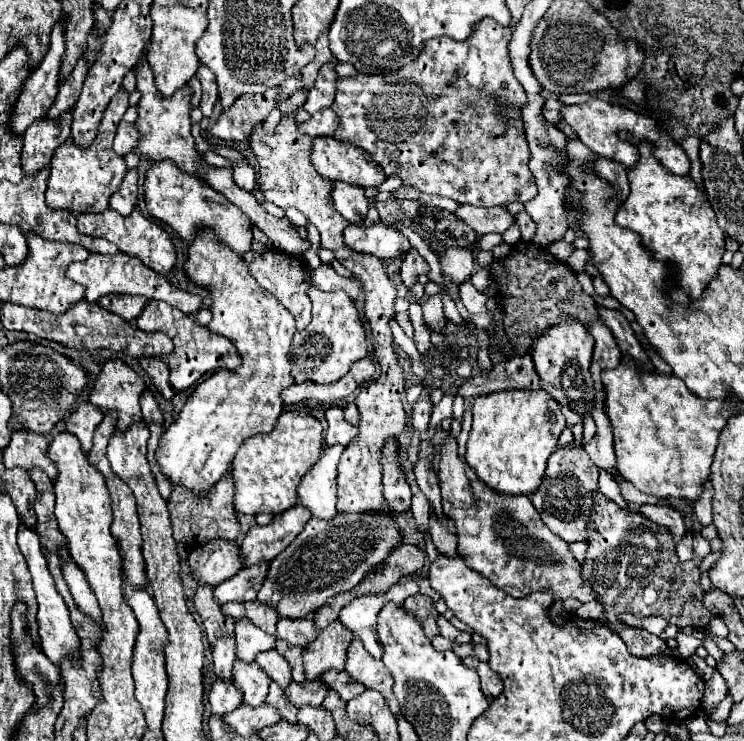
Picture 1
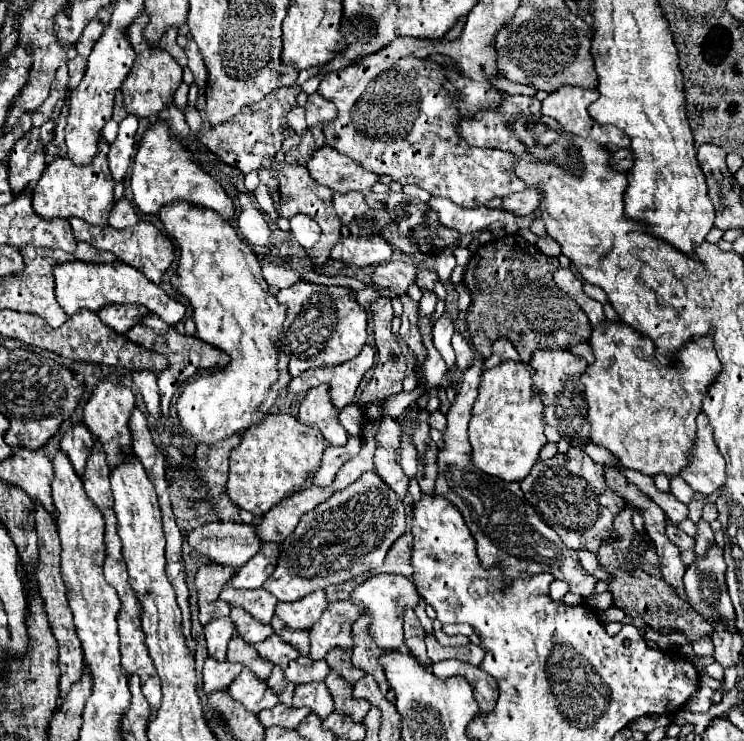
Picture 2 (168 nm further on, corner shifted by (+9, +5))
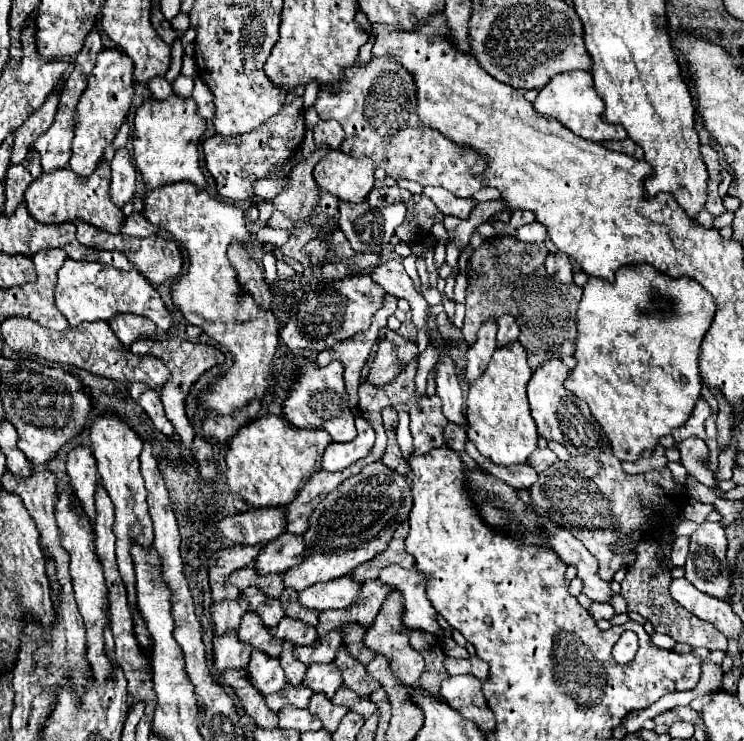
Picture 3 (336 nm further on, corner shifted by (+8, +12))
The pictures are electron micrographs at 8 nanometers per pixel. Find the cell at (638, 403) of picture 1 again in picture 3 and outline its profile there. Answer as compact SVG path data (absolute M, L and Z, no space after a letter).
M648 264L624 266L616 272L614 282L588 278L582 288L578 310L576 368L570 370L564 388L584 400L606 430L612 452L618 460L636 462L644 450L652 450L660 436L682 426L700 396L700 344L716 312L712 296L692 278L670 278Z

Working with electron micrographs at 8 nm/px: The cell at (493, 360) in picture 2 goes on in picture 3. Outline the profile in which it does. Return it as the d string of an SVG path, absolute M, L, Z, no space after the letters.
M504 314L498 318L498 346L514 342L518 338L518 324L514 316Z

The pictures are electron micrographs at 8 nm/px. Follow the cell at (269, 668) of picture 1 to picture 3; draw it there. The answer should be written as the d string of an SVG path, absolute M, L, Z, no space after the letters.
M284 616L276 628L272 628L274 636L290 640L294 646L310 646L318 640L318 632L314 626L304 624L300 620L294 620L290 616Z

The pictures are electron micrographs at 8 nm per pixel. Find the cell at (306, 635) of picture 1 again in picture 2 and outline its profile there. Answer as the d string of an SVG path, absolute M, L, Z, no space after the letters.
M315 591L297 603L277 603L275 615L293 631L311 629L327 607L325 591Z

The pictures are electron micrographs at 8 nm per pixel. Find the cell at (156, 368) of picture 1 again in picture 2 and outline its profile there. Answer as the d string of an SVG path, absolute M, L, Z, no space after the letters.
M131 371L133 383L143 395L143 401L153 417L161 413L159 409L159 387L157 387L157 375L153 371Z

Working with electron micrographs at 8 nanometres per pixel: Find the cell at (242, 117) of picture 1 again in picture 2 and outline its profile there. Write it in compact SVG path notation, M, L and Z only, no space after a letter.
M295 85L271 91L259 103L243 107L241 113L237 113L231 121L215 125L207 133L203 133L203 137L201 137L203 145L207 149L211 149L215 155L219 155L221 161L239 167L243 173L249 173L249 171L257 169L261 165L261 159L279 153L281 143L283 143L281 129L287 127L285 113L295 105L295 97L297 97L299 91L301 89L295 87Z

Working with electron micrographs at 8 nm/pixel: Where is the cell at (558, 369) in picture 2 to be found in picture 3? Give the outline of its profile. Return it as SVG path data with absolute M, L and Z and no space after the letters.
M554 358L548 360L544 366L540 366L532 380L528 382L528 402L532 410L532 418L538 426L538 434L546 438L548 442L560 442L566 446L566 450L572 456L584 456L584 454L596 454L600 450L610 448L610 440L606 438L606 432L602 426L594 420L588 406L580 406L578 398L570 396L570 392L564 390L564 380L568 376L568 368L562 364L562 360Z

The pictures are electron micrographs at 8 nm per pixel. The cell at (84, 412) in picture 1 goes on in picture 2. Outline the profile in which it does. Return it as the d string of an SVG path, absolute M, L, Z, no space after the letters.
M85 423L71 425L71 429L65 431L65 435L61 439L61 449L69 455L73 467L75 467L75 471L79 475L81 475L81 471L85 467L85 459L89 457L91 445L93 445L93 435L85 427Z

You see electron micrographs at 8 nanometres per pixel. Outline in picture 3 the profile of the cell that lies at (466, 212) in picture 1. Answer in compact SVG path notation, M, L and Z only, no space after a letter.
M426 186L424 194L438 206L438 210L442 210L446 216L458 216L458 218L466 218L470 214L470 210L476 206L476 202L472 198L456 198L450 192L446 192L444 188L432 188Z

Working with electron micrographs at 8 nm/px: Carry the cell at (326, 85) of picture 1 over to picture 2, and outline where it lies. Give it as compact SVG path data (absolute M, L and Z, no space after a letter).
M313 93L307 97L305 111L307 111L307 125L327 123L337 117L337 107L331 101L323 99L319 93Z

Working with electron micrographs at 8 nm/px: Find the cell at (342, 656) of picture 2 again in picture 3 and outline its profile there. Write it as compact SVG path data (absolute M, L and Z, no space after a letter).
M346 624L346 626L344 626L344 644L348 646L348 650L350 650L360 662L368 664L376 654L370 652L370 650L366 650L366 648L362 646L364 636L366 636L366 628L364 628L364 626L360 626L360 624Z

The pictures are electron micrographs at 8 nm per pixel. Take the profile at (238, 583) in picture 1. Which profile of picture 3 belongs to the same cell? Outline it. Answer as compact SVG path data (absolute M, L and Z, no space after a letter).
M282 534L268 542L260 556L256 558L256 568L260 574L282 574L292 566L298 566L306 556L306 544L302 536L296 534Z

